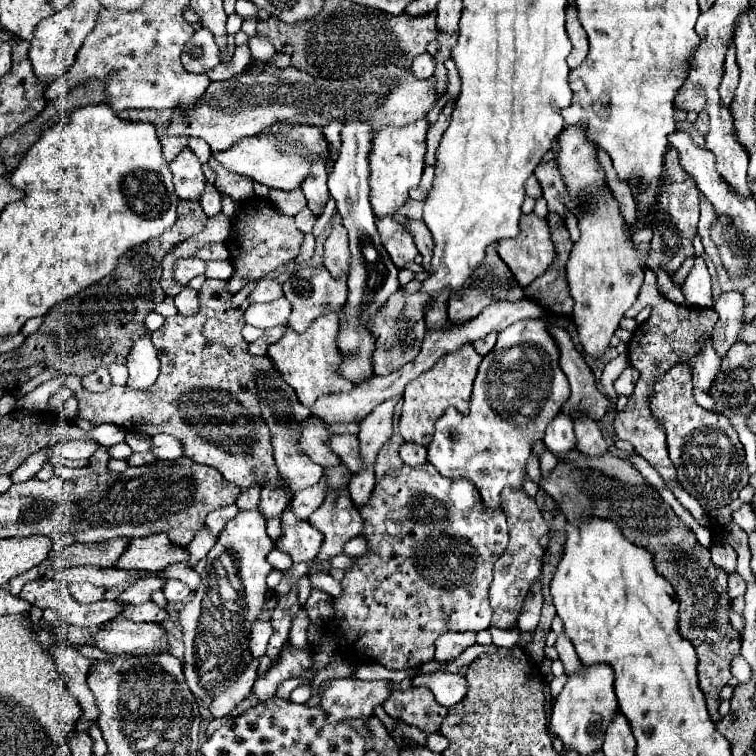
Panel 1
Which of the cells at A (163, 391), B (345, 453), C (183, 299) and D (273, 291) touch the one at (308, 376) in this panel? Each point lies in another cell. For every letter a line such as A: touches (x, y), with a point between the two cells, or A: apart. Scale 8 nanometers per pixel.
A: touches (274, 362)
B: apart
C: apart
D: apart

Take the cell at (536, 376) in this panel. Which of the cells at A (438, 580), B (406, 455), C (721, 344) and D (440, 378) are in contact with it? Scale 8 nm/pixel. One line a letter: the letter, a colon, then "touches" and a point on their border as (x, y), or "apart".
A: touches (466, 479)
B: touches (426, 453)
C: apart
D: touches (455, 406)

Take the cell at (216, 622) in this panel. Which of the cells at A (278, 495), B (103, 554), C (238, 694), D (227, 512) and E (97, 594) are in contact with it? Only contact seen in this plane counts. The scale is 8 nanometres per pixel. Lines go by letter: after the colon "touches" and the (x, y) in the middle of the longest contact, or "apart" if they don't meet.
A: touches (261, 514)
B: apart
C: touches (235, 679)
D: touches (227, 522)
E: apart

